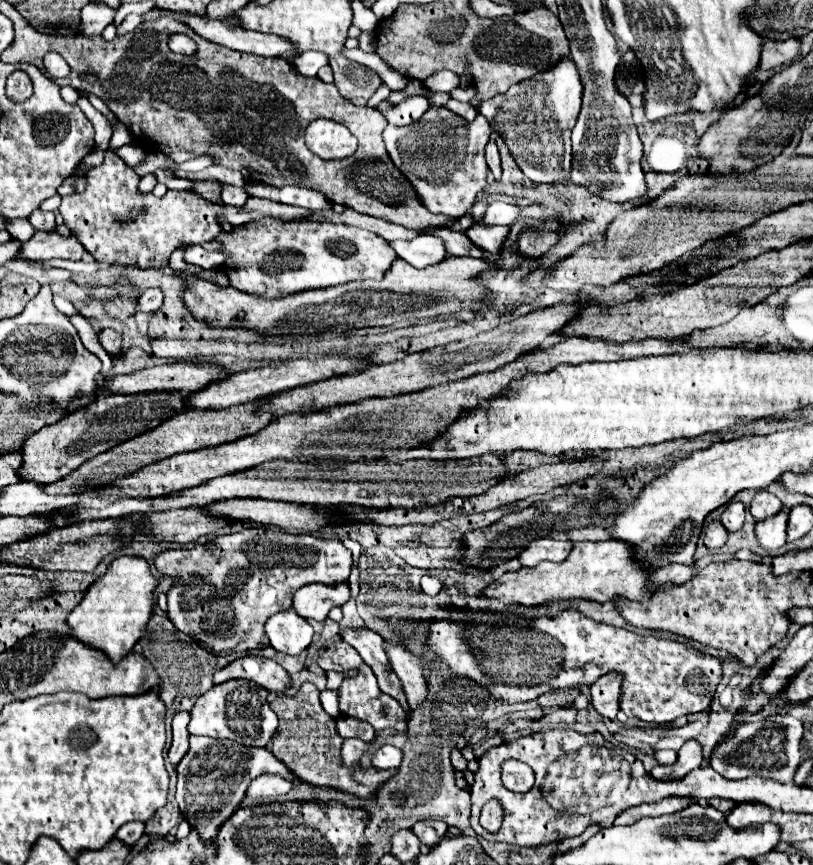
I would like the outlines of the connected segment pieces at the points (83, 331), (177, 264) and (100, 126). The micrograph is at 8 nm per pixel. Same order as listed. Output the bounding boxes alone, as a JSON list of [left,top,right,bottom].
[[71,314,112,390],[168,244,202,275],[78,96,112,150]]

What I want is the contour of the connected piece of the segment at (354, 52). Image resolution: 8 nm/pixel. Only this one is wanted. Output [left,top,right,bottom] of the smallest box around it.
[342,48,408,91]

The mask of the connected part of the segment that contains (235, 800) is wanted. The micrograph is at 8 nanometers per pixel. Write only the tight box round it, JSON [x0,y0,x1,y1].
[176,736,304,840]

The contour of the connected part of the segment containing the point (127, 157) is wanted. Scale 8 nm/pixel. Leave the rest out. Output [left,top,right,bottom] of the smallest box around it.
[116,144,146,166]

